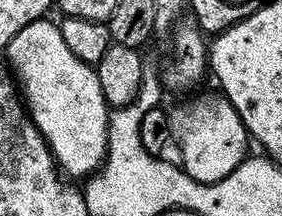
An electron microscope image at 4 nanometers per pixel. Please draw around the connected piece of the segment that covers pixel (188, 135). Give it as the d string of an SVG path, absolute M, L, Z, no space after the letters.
M220 91L205 92L199 94L185 102L175 105L168 109L168 124L171 140L177 144L181 159L180 165L192 179L199 183L217 183L225 179L244 162L248 157L247 144L249 145L248 130L242 122L242 118L235 112L234 106L228 97Z

